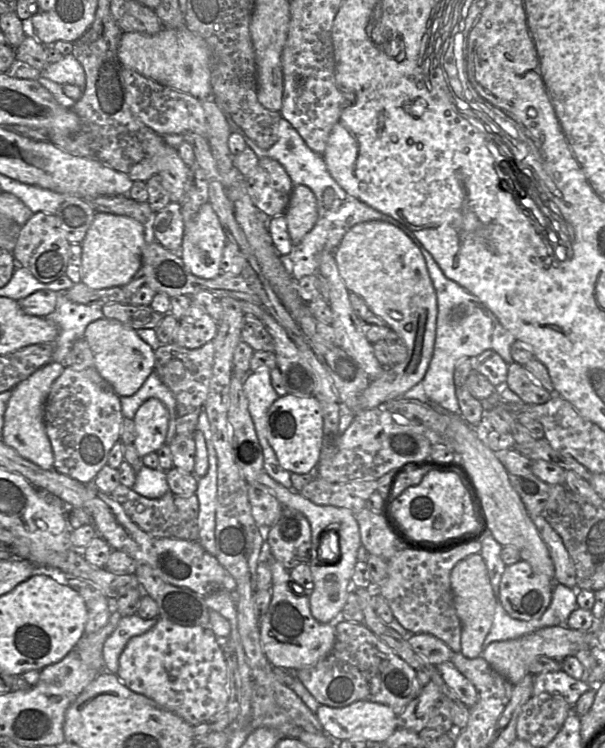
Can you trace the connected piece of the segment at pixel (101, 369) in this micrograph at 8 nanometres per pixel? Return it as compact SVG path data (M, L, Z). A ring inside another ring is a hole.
M103 317L91 322L85 329L84 338L93 352L97 371L112 386L119 397L135 394L155 369L154 350L138 336L136 330L117 320Z

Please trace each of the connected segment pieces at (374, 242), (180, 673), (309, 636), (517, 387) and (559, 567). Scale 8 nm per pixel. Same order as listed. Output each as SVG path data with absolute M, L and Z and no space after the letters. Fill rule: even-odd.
M378 220L358 223L344 235L334 252L339 274L349 292L361 296L370 312L384 320L391 330L402 338L407 348L407 357L403 362L385 367L380 376L370 381L368 387L359 396L359 410L381 407L411 389L420 389L420 382L426 374L433 355L438 313L436 291L425 259L413 242L415 235L402 223L400 224L405 228L403 232L389 223Z
M158 617L149 631L129 640L119 657L116 675L130 690L150 698L192 726L208 722L227 707L229 691L225 654L209 627L181 626Z
M264 541L263 561L268 562L272 573L271 601L266 613L260 618L260 639L263 651L273 667L299 670L316 665L333 648L336 639L334 623L322 624L311 614L308 595L297 595L293 592L289 571L266 549Z
M516 362L508 366L507 386L525 404L544 404L554 395L538 383L524 366Z
M544 516L532 517L532 520L549 550L555 569L555 583L577 590L575 567L561 537Z

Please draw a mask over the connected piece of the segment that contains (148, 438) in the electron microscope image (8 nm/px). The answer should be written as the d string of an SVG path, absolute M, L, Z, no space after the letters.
M156 398L146 400L137 410L134 446L138 455L157 452L165 444L169 424L169 411L162 401Z

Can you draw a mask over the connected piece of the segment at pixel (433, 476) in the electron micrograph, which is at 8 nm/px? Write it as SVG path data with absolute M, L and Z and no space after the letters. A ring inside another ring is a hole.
M428 471L420 484L395 497L391 511L402 532L418 541L444 543L470 534L477 527L469 494L459 476L453 472Z

